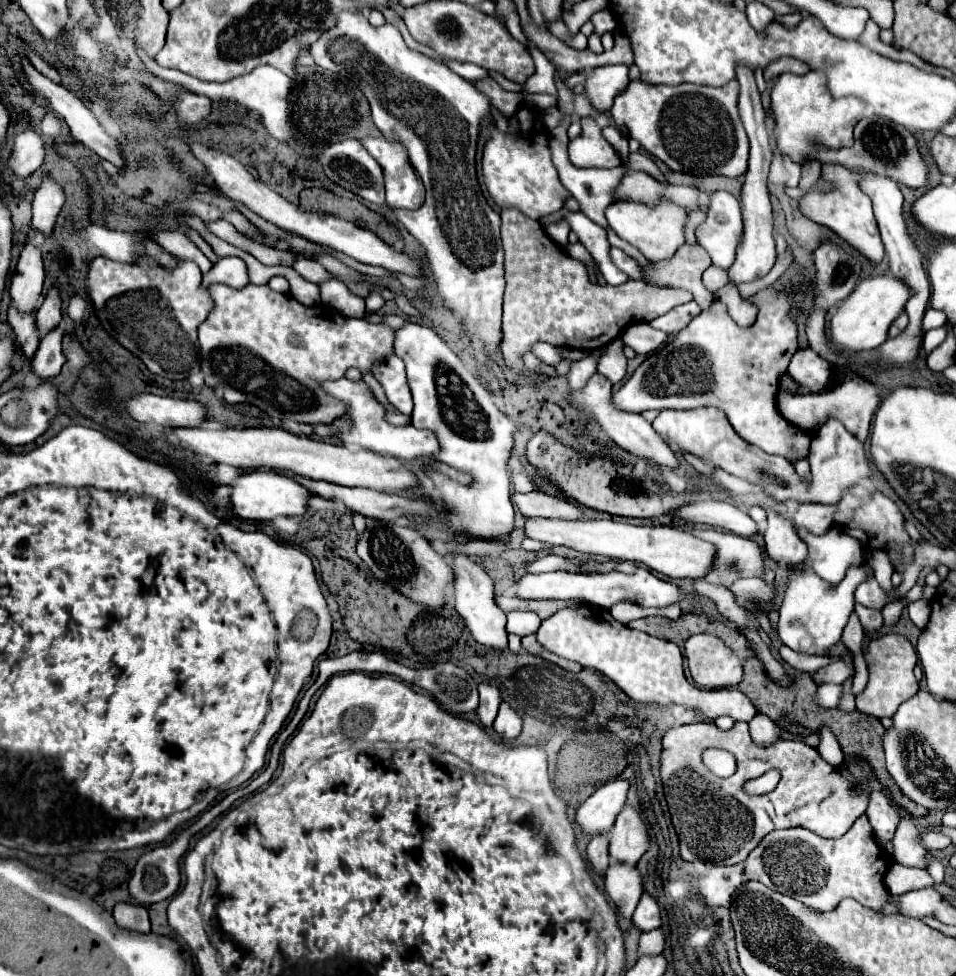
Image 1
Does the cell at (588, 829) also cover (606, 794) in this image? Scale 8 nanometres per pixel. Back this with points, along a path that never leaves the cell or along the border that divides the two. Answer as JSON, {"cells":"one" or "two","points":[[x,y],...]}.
{"cells":"one","points":[[599,812]]}

